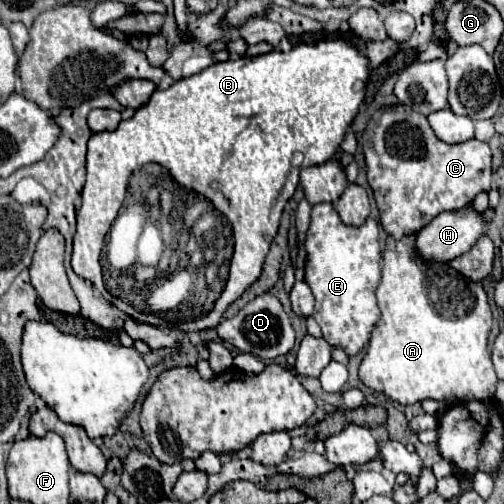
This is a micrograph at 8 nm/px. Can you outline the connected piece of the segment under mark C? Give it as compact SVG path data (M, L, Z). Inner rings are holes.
M394 104L378 108L364 130L362 148L366 156L368 184L374 190L374 198L380 210L380 224L392 238L416 234L434 216L448 210L462 210L476 198L476 194L490 192L490 182L492 182L490 146L476 138L462 144L446 144L436 138L426 116L416 114L410 106Z

